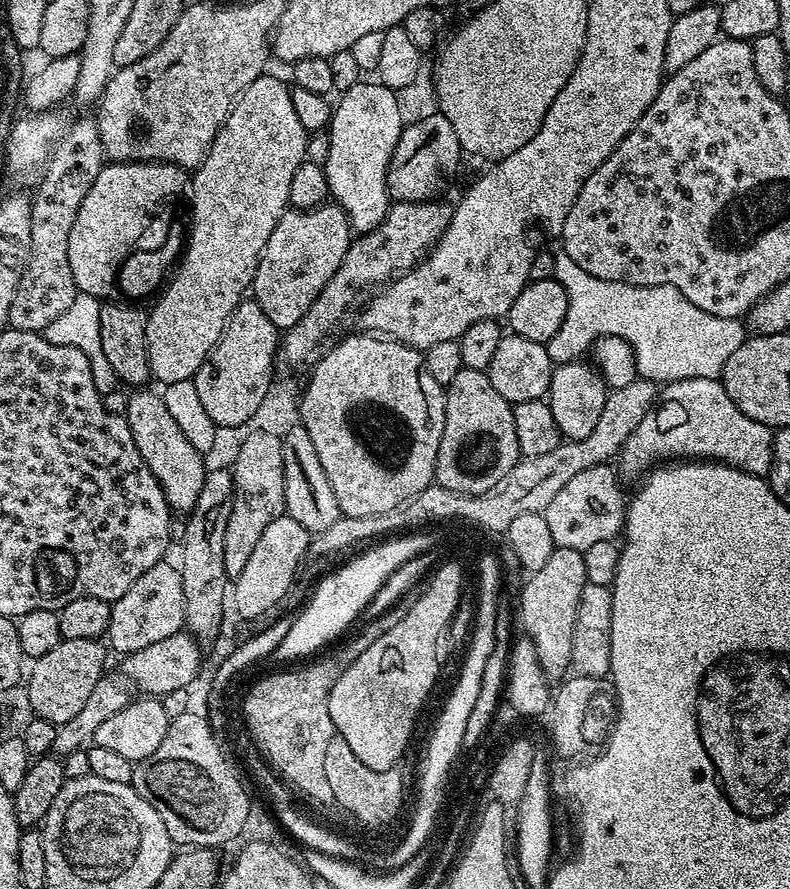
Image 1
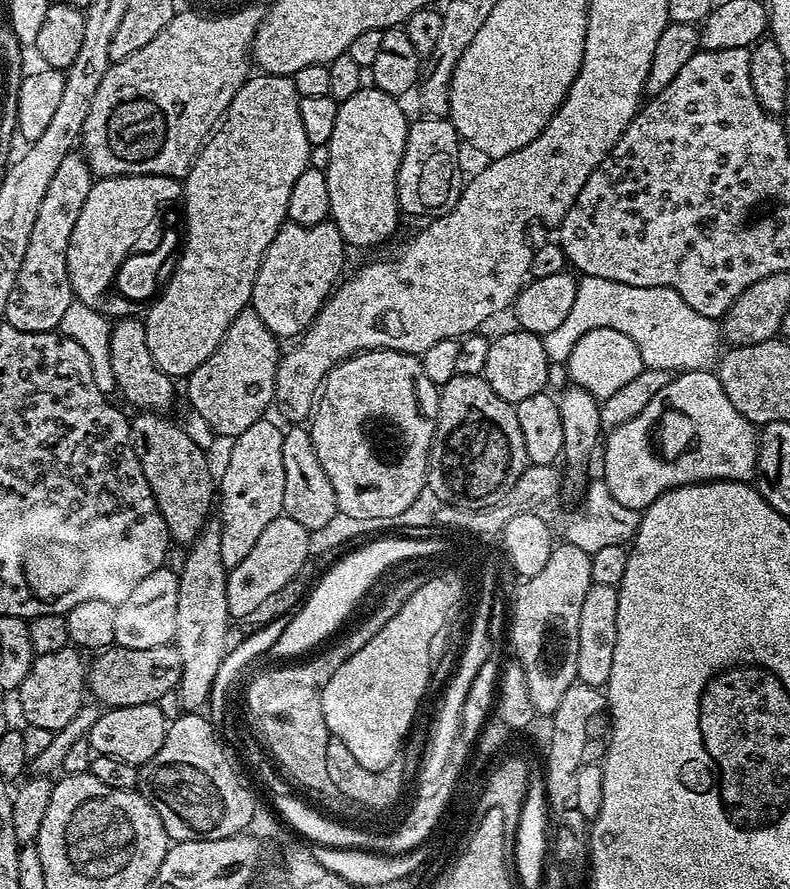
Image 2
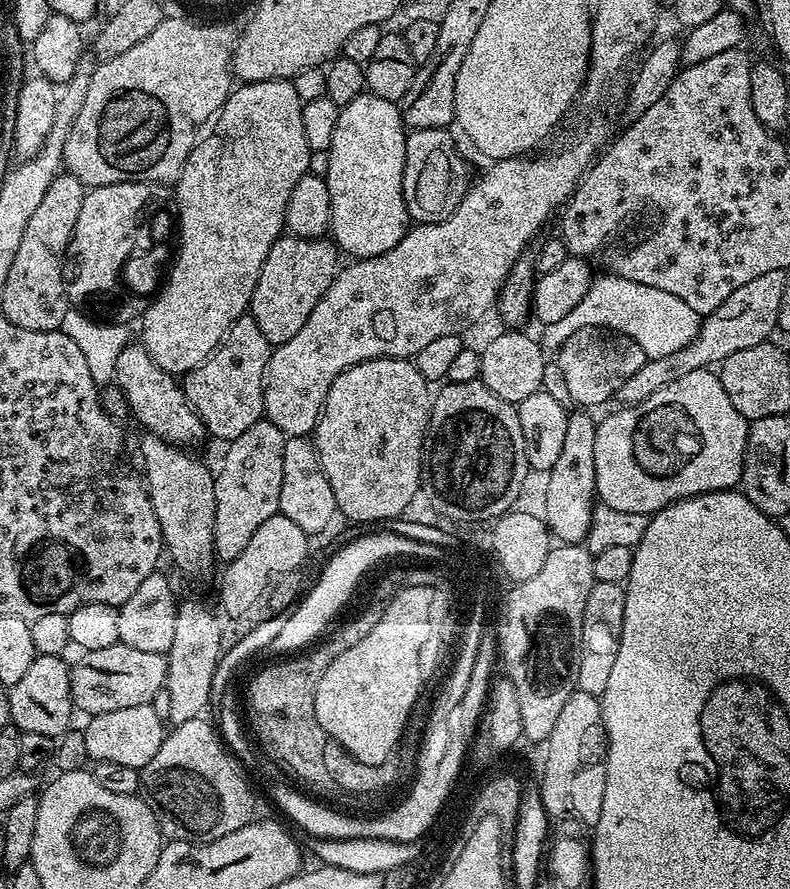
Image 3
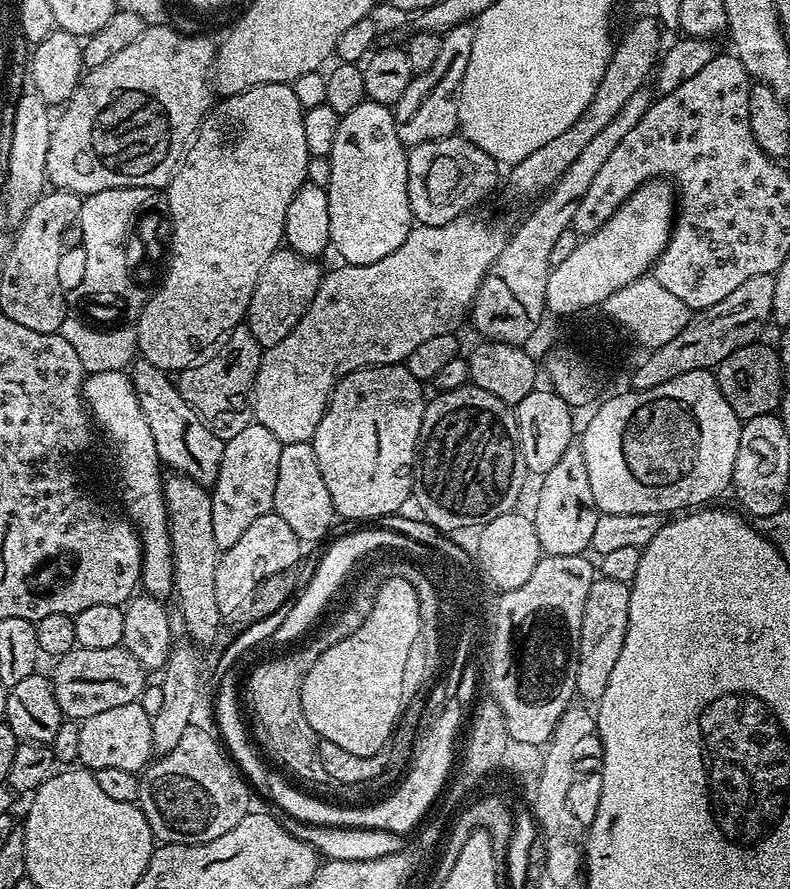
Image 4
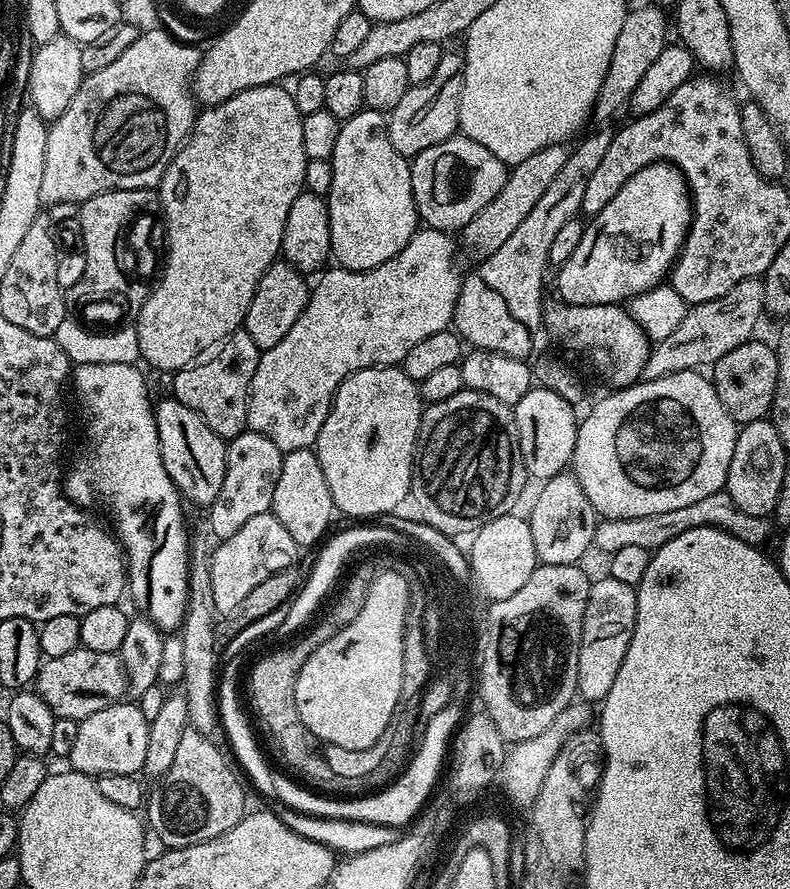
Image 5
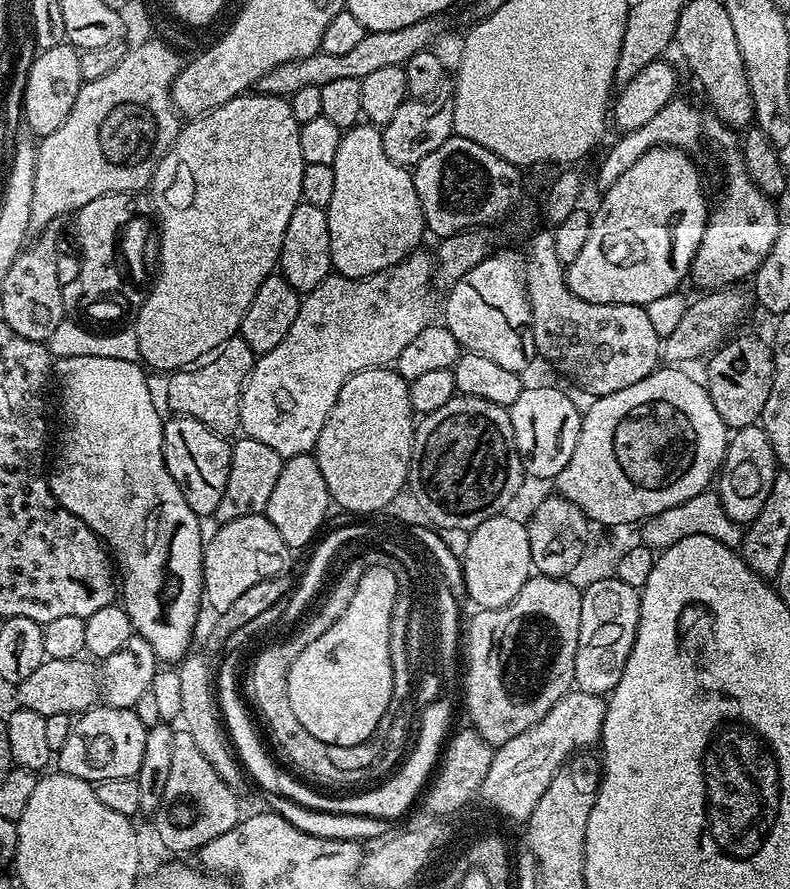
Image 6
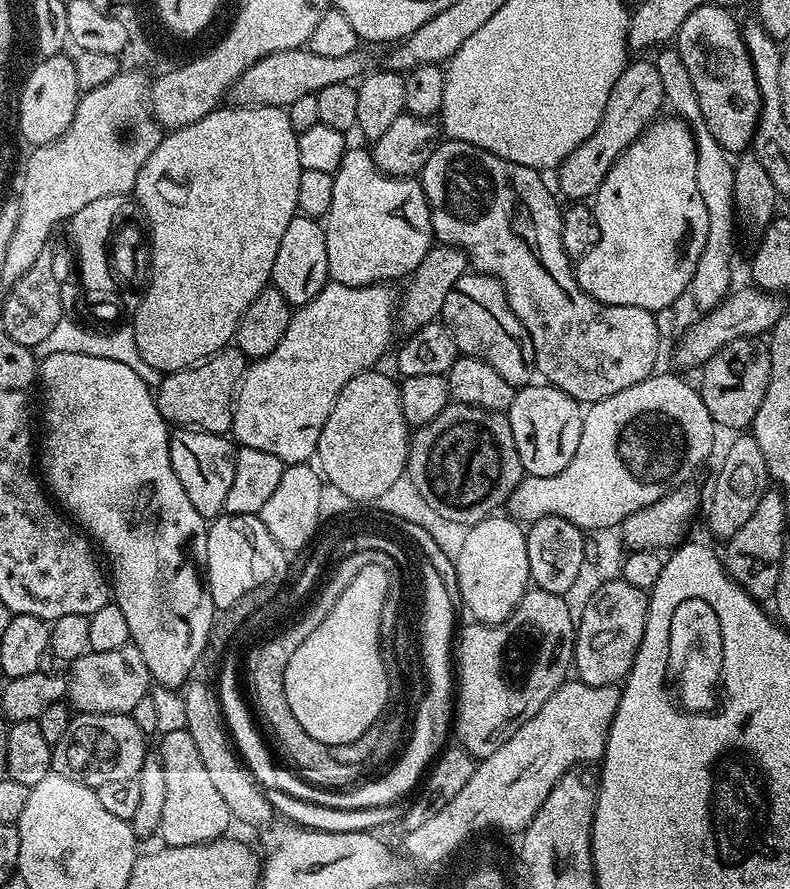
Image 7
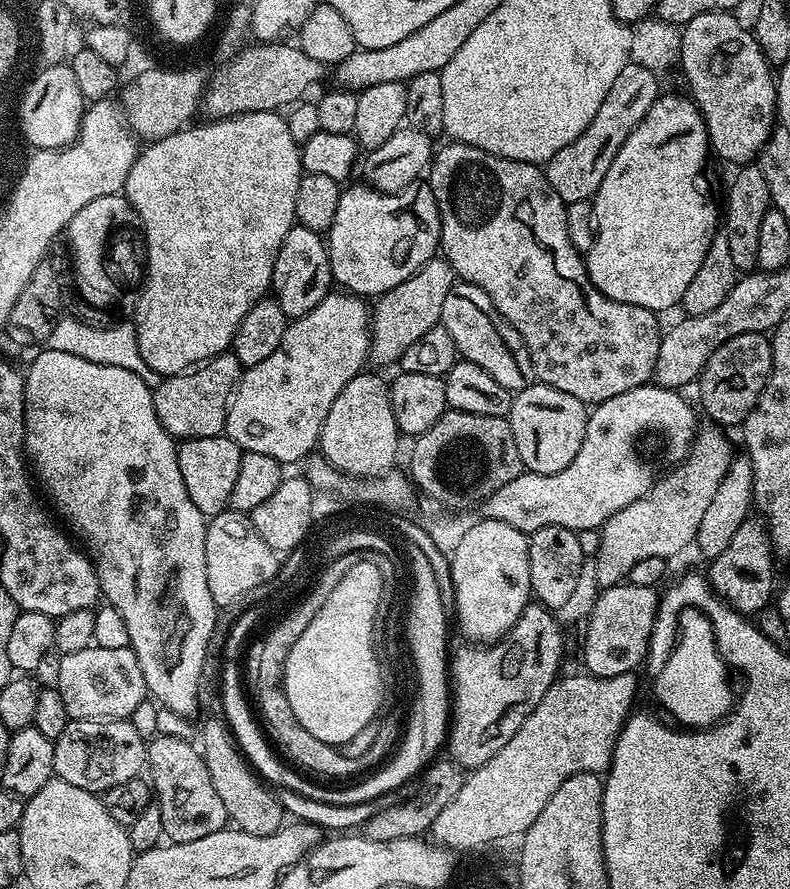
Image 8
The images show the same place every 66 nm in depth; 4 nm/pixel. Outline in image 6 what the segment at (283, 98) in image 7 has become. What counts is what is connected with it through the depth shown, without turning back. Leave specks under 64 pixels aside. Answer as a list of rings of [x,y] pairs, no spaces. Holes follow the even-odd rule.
[[[443,15],[431,16],[422,22],[414,22],[414,26],[402,26],[402,30],[366,32],[362,42],[346,54],[328,54],[319,51],[312,56],[298,58],[294,62],[285,62],[267,72],[259,80],[259,91],[269,96],[289,98],[304,86],[321,88],[326,86],[326,82],[334,82],[337,78],[354,78],[361,81],[374,70],[386,66],[403,66],[408,59],[414,57],[414,54],[433,47],[432,43],[444,32],[444,19]]]

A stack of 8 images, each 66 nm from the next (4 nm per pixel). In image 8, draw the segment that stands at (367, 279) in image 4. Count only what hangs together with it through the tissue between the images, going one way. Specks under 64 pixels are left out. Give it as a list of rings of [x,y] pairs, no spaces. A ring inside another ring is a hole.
[[[344,290],[329,292],[310,314],[302,314],[289,323],[282,334],[282,342],[278,342],[278,350],[274,350],[270,358],[241,371],[236,391],[228,401],[223,435],[229,436],[244,452],[266,454],[281,466],[311,457],[317,451],[320,431],[326,422],[326,414],[330,414],[330,406],[334,406],[334,398],[338,398],[342,386],[346,386],[350,378],[359,376],[369,363],[371,346],[369,305],[361,297]]]

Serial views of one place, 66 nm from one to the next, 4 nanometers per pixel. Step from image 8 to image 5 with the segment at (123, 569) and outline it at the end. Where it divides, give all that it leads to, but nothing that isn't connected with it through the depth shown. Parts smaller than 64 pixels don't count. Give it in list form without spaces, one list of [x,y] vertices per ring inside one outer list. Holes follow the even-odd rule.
[[[102,362],[75,365],[71,373],[71,387],[76,387],[84,420],[88,423],[84,428],[88,442],[74,456],[80,464],[80,497],[75,502],[85,510],[95,509],[95,504],[100,503],[108,511],[111,527],[123,544],[128,561],[127,591],[130,596],[132,592],[138,603],[144,604],[143,611],[161,632],[171,634],[183,625],[188,613],[188,524],[184,521],[181,494],[170,474],[166,474],[166,466],[162,466],[154,404],[151,399],[148,401],[148,384],[138,369],[136,364]]]

